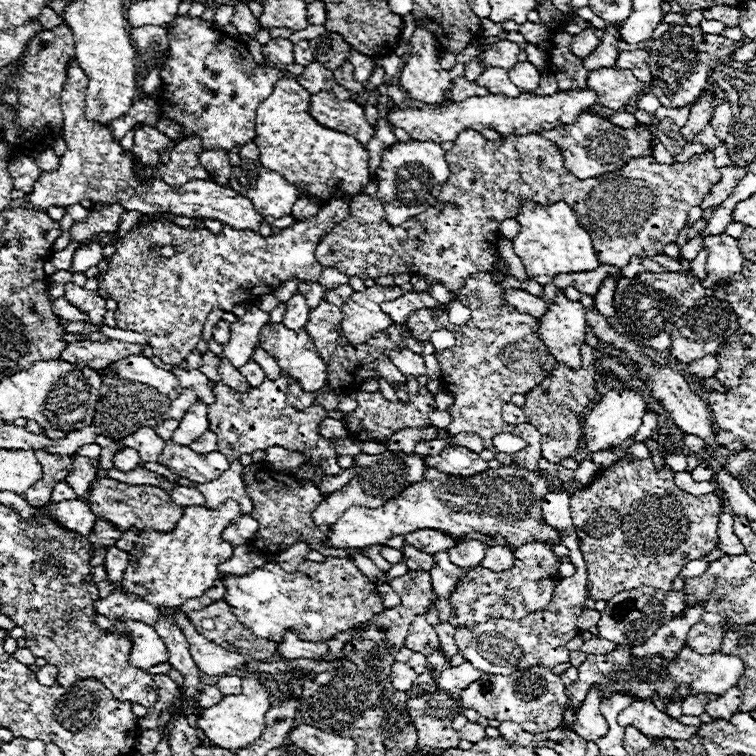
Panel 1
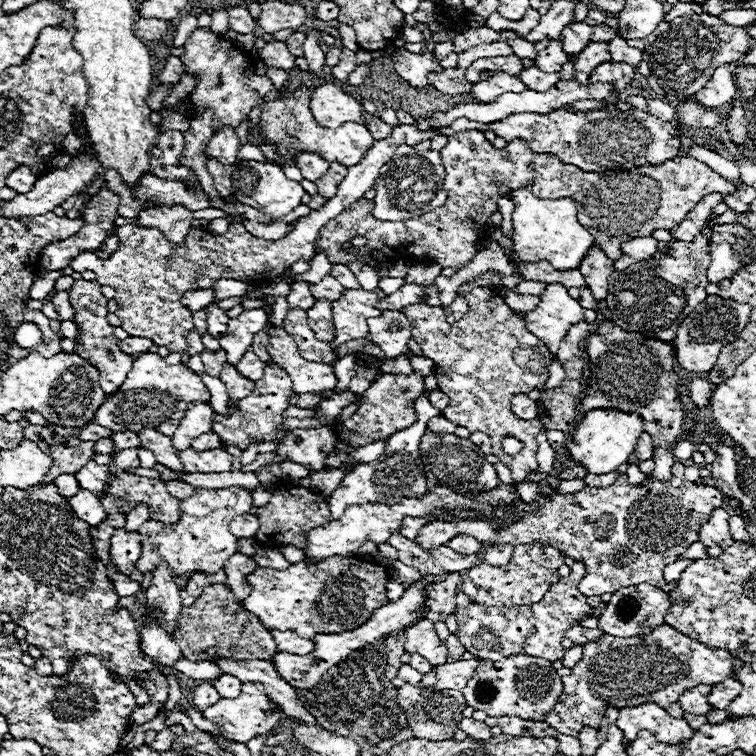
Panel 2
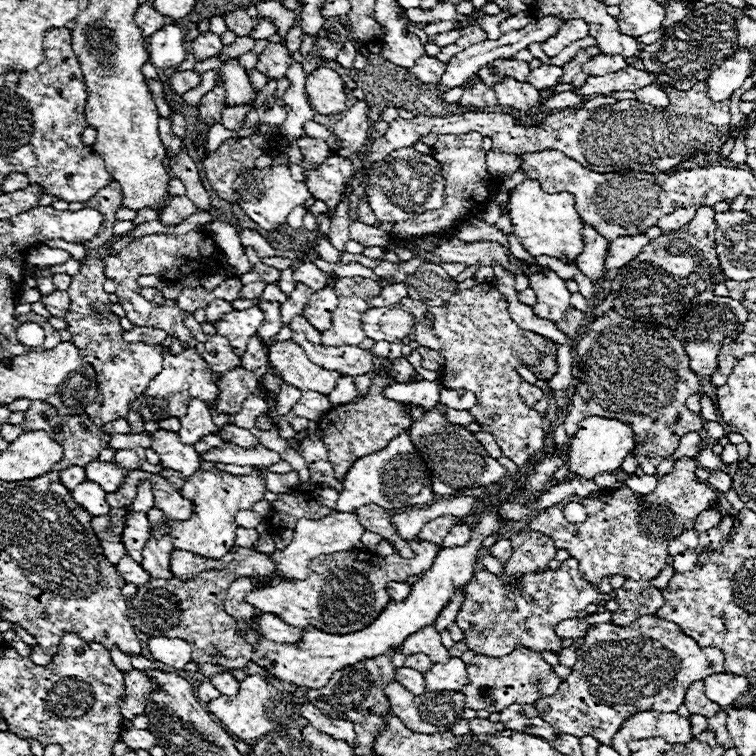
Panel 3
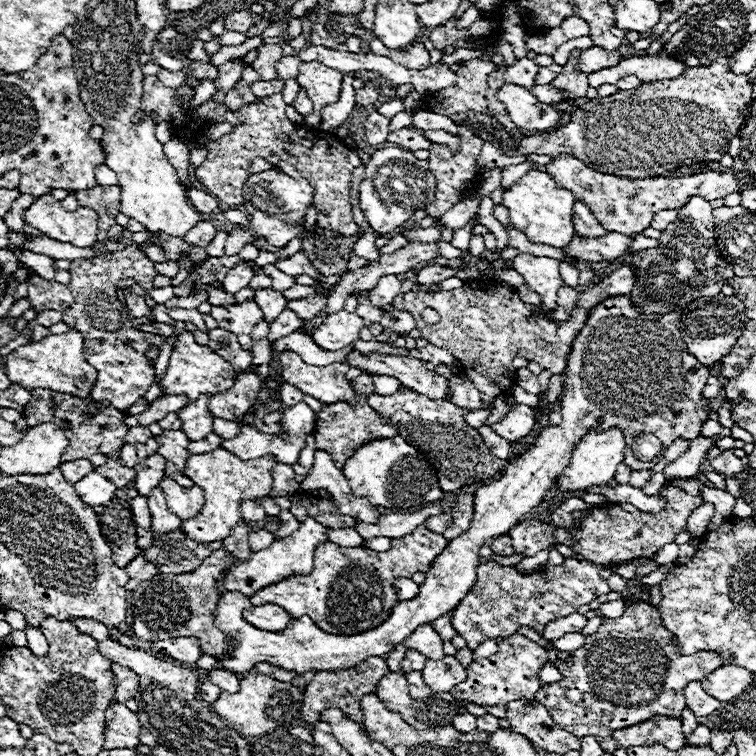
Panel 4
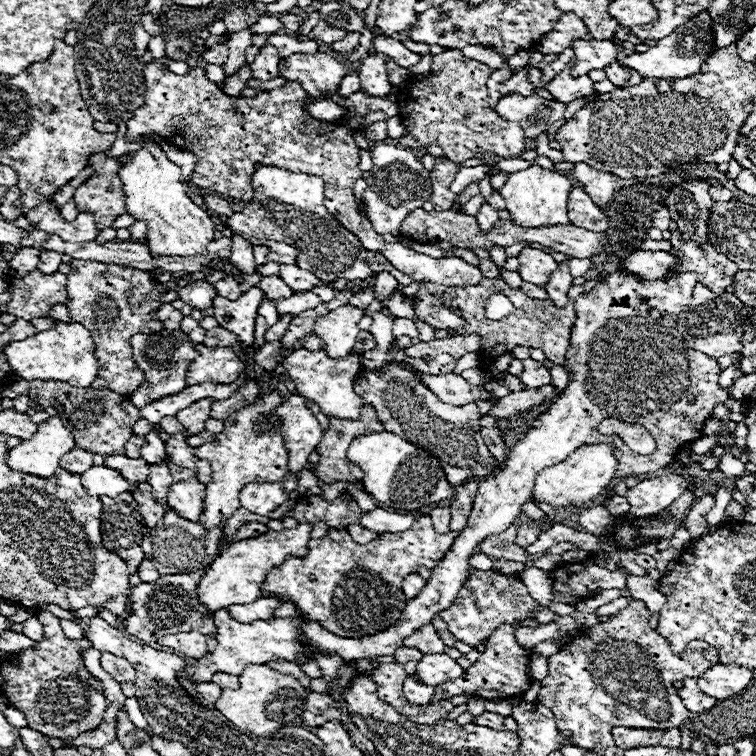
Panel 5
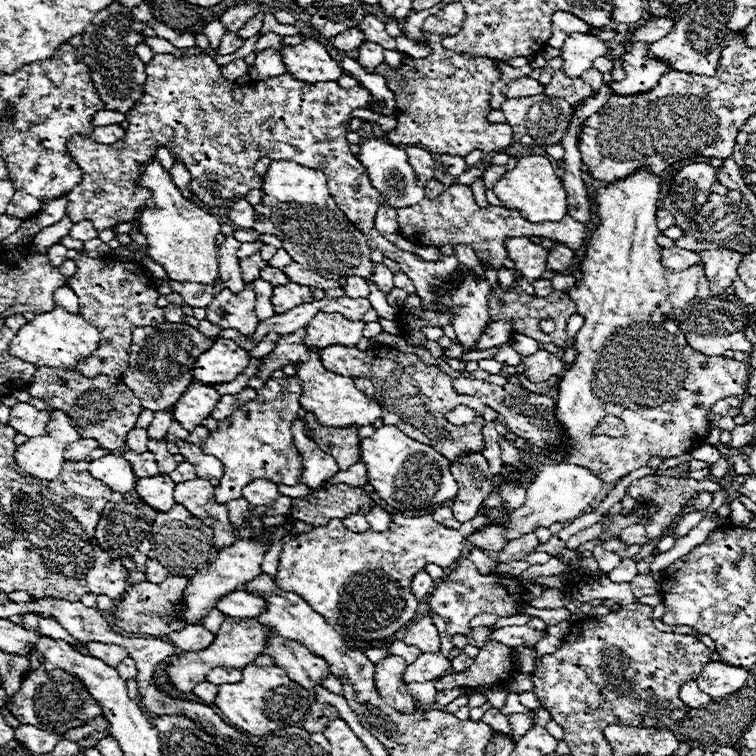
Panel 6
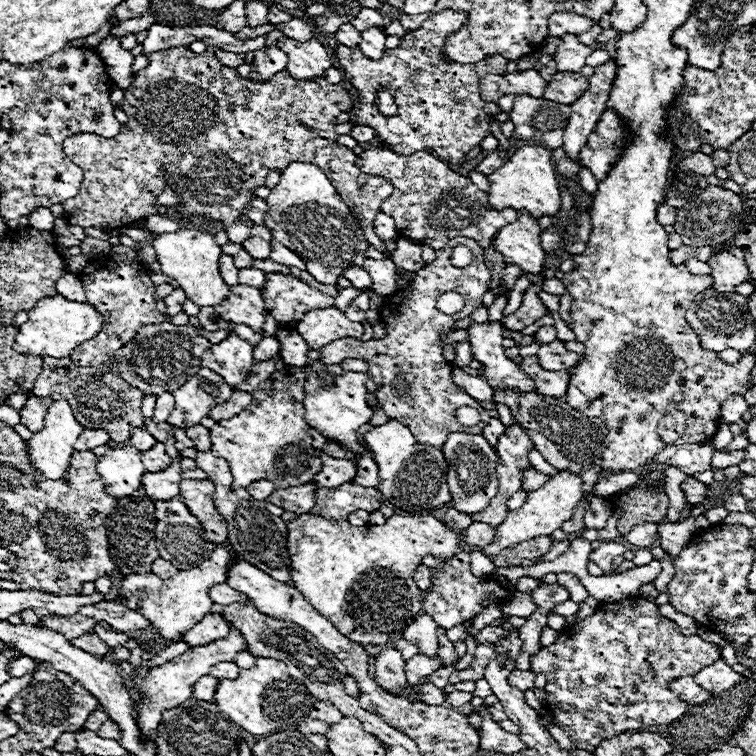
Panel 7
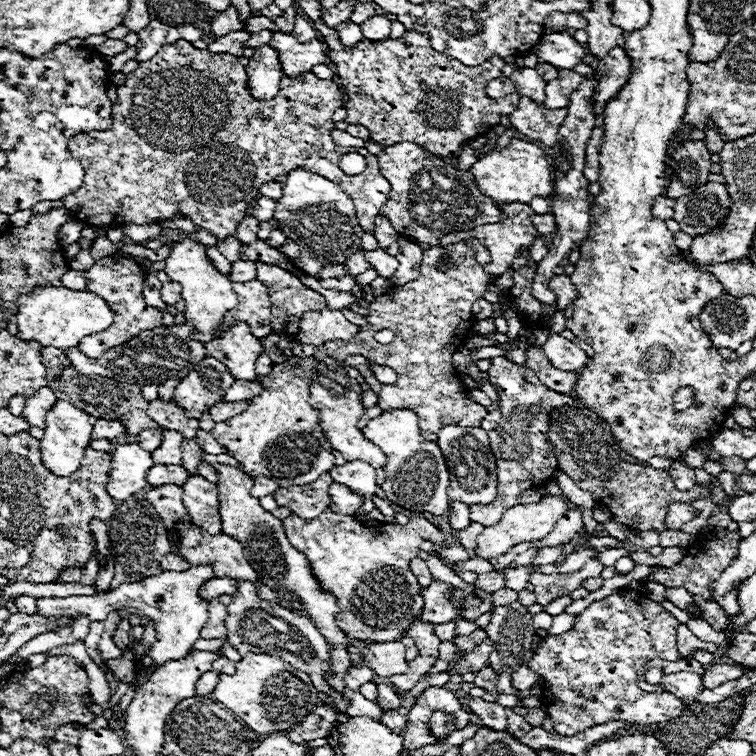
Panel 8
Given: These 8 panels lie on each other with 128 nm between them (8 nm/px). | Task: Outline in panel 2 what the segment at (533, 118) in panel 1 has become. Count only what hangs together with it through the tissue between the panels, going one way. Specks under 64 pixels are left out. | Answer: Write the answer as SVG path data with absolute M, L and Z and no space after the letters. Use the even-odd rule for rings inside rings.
M560 80L558 84L554 84L552 88L548 88L546 92L536 92L536 90L524 90L524 92L506 92L504 96L500 96L496 102L492 104L458 104L454 106L450 112L436 112L436 116L432 118L418 118L416 122L420 124L420 128L428 128L428 126L448 126L452 120L456 120L458 116L468 116L470 120L476 120L476 122L484 122L484 124L490 124L490 122L496 122L496 120L502 120L504 116L512 114L512 112L536 112L536 114L548 114L548 112L556 112L560 108L568 108L574 100L606 100L610 98L614 92L614 86L612 84L584 84L584 86L578 86L574 80Z

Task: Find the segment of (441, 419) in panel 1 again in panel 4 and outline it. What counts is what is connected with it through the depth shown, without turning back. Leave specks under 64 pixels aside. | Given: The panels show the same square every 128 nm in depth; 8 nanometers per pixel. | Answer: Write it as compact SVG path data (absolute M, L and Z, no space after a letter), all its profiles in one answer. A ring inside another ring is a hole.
M372 374L372 380L374 380L376 390L383 396L392 395L400 388L400 382L396 378L390 378L390 376L374 376ZM402 436L370 440L356 448L356 452L344 464L344 476L348 476L352 492L356 496L368 498L368 502L374 506L412 508L444 498L434 466L426 460L422 452L404 442Z

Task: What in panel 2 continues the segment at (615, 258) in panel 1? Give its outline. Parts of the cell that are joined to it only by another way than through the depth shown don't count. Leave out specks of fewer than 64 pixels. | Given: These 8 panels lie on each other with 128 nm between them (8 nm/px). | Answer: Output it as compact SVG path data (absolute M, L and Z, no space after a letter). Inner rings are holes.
M468 130L468 132L458 132L454 136L448 138L448 144L440 150L442 156L442 164L446 168L446 178L444 178L444 188L448 192L448 202L442 208L436 208L432 212L422 214L420 218L412 218L412 220L400 220L400 222L378 222L374 220L371 211L374 207L373 200L366 200L362 197L356 200L356 204L352 204L352 208L346 208L340 216L336 216L332 222L328 222L322 230L320 230L320 242L318 248L328 252L330 262L332 264L348 264L348 260L354 260L356 256L352 254L342 254L338 252L340 244L350 246L350 238L354 234L364 234L368 238L368 246L360 248L362 250L362 260L366 264L368 258L380 258L380 260L396 260L396 258L410 258L410 254L414 256L422 256L428 254L428 258L432 262L442 264L444 268L464 268L474 256L476 256L476 242L482 240L488 234L486 228L486 220L490 218L492 212L498 210L498 200L506 194L510 194L516 188L528 188L530 192L534 192L540 198L560 198L560 196L572 196L576 200L578 206L578 220L582 226L586 226L594 240L604 246L604 252L608 252L608 258L618 260L620 258L620 244L624 240L632 240L636 236L650 236L652 230L664 228L670 230L672 226L676 226L678 222L684 220L684 216L708 194L712 192L720 192L722 196L726 194L734 194L736 192L736 184L728 182L726 178L722 178L718 172L714 172L710 166L706 166L704 162L696 160L696 158L676 158L676 160L668 160L664 164L658 166L638 166L632 170L618 170L618 172L606 172L606 174L598 174L598 172L584 172L572 164L564 164L560 162L554 154L536 154L528 148L528 144L524 140L512 140L508 142L506 148L496 150L480 130Z

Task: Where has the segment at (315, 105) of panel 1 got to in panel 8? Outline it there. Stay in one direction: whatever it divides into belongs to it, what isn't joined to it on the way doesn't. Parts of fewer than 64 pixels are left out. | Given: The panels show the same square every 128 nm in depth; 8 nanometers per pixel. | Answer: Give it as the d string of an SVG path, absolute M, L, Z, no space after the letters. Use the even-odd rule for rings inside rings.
M272 32L270 46L278 52L280 64L286 76L298 76L298 74L310 72L312 66L326 62L326 54L318 40L300 44L292 34Z

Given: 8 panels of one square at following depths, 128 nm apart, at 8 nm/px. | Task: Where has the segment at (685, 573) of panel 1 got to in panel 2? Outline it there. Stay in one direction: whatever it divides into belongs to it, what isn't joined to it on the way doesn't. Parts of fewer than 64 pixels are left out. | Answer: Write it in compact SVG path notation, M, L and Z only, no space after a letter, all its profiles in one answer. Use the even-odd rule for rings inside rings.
M681 559L675 563L667 565L664 569L664 578L667 583L670 581L675 581L680 578L680 574L685 570L690 564L694 562L690 559Z

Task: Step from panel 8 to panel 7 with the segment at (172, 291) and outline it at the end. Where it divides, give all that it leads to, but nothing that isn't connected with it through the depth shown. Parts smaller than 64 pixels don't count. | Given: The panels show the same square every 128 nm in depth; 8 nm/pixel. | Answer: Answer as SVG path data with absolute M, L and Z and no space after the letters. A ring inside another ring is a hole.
M174 288L174 292L164 298L164 304L166 304L166 308L168 308L166 314L168 314L168 316L178 314L178 312L182 310L182 304L184 304L184 302L186 302L184 290L182 290L182 288Z

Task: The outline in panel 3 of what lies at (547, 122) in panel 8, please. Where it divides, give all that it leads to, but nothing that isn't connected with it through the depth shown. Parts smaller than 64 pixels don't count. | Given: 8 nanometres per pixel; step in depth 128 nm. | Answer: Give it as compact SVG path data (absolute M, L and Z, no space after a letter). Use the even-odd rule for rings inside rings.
M508 78L496 84L494 92L502 106L516 108L522 116L536 118L540 114L540 92L530 84L522 84L518 80Z

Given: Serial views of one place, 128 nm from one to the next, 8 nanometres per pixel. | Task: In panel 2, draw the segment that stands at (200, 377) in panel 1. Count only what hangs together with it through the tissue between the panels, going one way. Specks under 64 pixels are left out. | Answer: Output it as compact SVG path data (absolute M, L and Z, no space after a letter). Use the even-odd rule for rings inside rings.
M202 374L202 380L206 384L206 388L212 392L212 408L218 412L218 414L226 414L226 416L232 416L234 414L234 408L230 406L228 408L228 396L226 396L226 390L224 390L224 384L220 382L220 378L212 378L208 374Z

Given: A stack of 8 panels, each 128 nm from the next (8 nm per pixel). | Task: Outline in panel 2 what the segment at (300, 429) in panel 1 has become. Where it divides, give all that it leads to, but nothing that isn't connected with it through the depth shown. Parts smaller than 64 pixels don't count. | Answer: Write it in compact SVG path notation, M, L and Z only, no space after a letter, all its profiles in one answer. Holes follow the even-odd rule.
M270 364L264 370L264 376L260 380L256 380L256 388L252 390L250 396L246 396L240 402L230 402L236 404L240 410L244 410L244 414L234 414L230 418L214 414L214 432L220 434L222 444L236 444L240 450L244 450L256 436L264 438L264 440L276 440L276 438L284 438L288 434L288 430L278 430L278 424L284 420L282 410L286 410L288 404L288 396L292 394L292 380L288 378L288 374L282 372L280 366Z

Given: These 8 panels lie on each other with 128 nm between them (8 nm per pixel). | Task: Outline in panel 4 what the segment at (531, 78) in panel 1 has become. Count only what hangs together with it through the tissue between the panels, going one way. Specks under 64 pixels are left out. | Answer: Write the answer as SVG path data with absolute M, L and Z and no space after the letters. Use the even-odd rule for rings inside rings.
M552 64L552 66L546 66L546 68L540 68L538 74L536 74L536 84L550 84L558 74L562 72L562 66L560 64Z

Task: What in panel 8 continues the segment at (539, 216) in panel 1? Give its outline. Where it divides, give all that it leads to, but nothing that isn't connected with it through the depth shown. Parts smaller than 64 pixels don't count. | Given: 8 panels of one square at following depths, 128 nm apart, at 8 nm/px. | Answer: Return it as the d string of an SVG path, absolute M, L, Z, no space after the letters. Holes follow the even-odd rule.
M512 138L510 144L502 150L486 148L482 156L478 156L476 164L470 168L474 180L478 182L480 192L490 196L496 204L512 204L524 202L528 204L534 196L550 198L554 192L554 182L550 176L550 166L546 160L546 152L530 142Z

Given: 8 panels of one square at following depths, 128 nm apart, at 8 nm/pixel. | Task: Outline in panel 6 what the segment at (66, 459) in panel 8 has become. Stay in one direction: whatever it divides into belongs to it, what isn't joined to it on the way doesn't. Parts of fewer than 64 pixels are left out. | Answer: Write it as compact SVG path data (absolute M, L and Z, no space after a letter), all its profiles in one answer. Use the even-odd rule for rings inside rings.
M54 410L46 422L46 434L28 438L14 452L16 464L40 480L54 480L62 472L64 452L68 444L76 442L80 434L70 424L70 416Z

